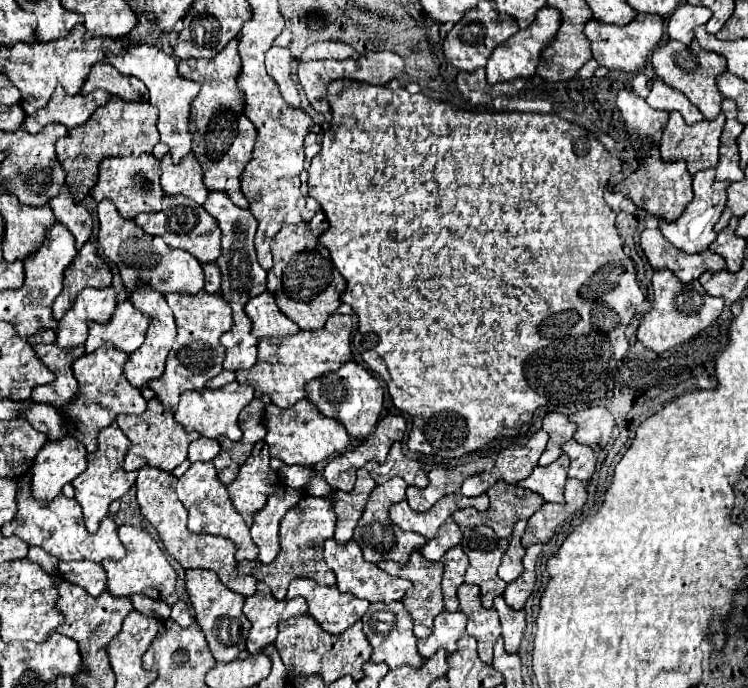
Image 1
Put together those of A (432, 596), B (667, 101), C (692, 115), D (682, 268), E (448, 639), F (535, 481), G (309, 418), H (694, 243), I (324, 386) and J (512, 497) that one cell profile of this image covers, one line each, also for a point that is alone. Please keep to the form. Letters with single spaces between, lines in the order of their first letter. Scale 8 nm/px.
A
B C
D
E
F
G
H
I
J

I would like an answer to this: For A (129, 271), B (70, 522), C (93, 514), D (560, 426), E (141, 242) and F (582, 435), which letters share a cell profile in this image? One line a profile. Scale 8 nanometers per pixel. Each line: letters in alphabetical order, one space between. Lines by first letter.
A E
B
C
D
F

